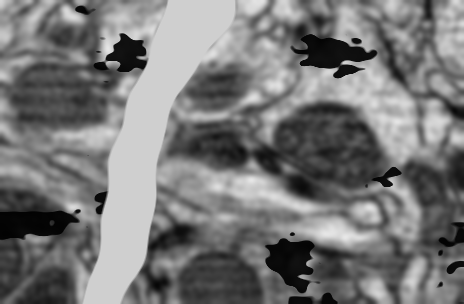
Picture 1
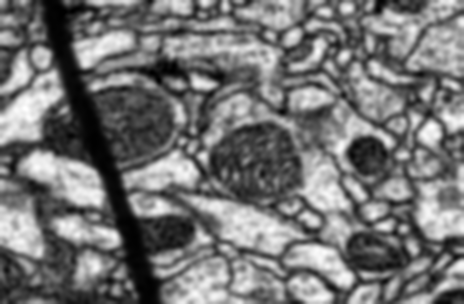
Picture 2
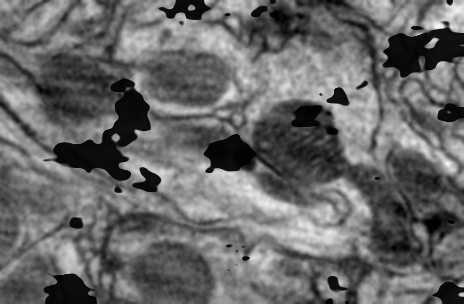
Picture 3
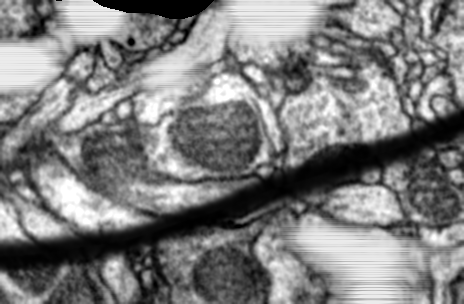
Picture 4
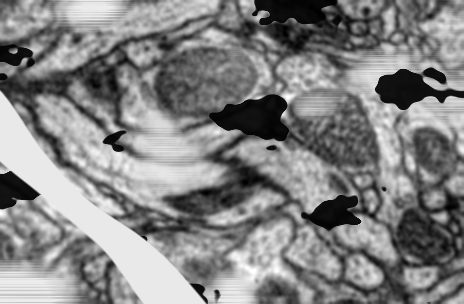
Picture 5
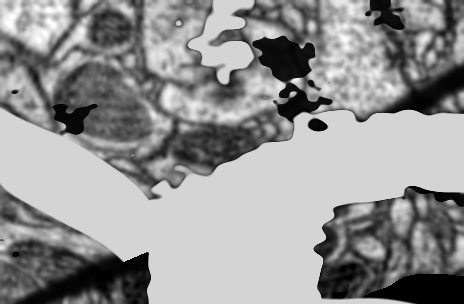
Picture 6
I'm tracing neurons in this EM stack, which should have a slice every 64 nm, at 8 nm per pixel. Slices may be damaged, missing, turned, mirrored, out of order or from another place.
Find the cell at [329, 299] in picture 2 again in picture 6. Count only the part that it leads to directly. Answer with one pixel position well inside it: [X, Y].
[370, 247]

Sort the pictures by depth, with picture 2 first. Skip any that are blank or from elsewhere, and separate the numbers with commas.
2, 5, 4, 3, 1, 6

